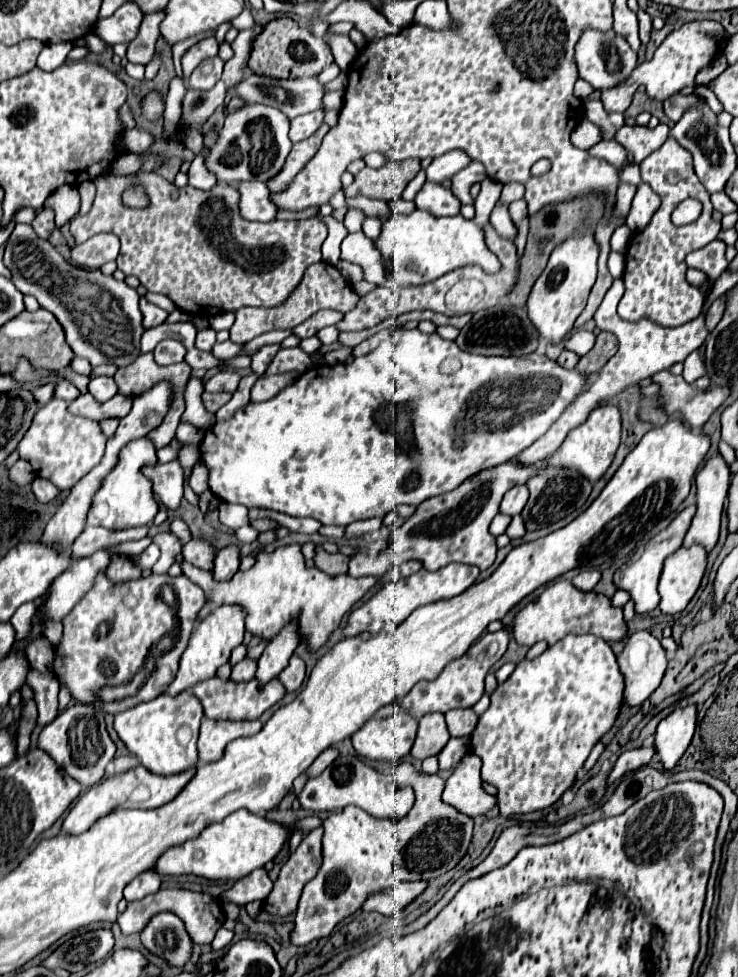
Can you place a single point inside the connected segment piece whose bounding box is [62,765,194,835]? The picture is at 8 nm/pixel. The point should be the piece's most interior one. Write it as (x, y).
(137, 788)

